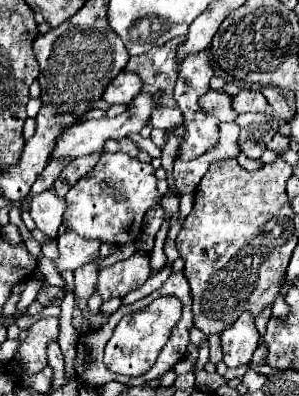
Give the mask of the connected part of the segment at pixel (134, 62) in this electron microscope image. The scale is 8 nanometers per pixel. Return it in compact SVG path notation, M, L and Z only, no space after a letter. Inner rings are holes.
M186 36L166 42L158 52L130 56L124 72L136 72L142 80L142 92L152 94L162 108L178 108L174 100L174 84L178 76L178 46Z

